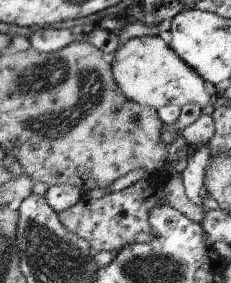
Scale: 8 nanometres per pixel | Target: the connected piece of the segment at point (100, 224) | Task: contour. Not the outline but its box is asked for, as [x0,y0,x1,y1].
[59,161,171,251]

